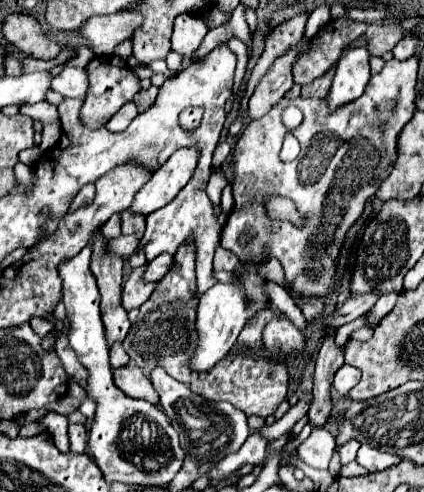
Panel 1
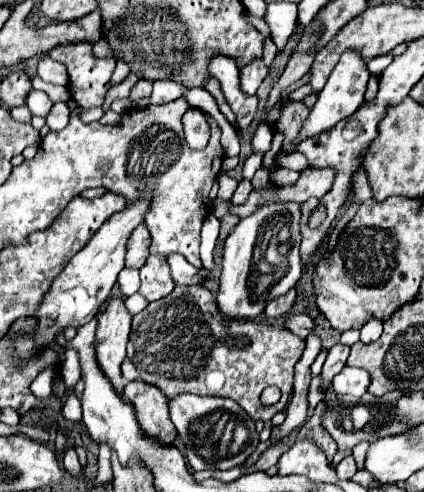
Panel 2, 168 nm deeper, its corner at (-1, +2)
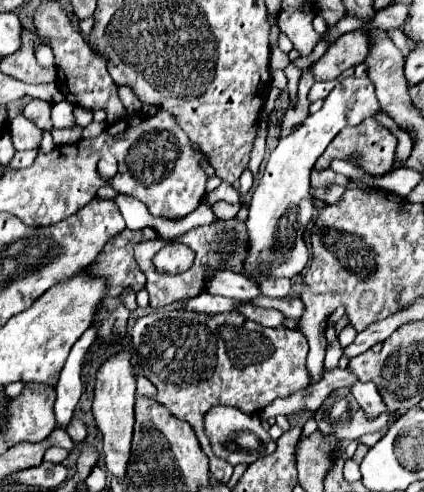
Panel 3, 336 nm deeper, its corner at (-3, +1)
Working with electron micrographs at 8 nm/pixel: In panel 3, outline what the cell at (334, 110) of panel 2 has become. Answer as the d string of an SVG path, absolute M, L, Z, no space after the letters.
M349 76L331 90L319 112L311 114L297 132L291 132L279 140L277 148L267 160L263 176L249 204L249 218L245 222L249 252L243 260L243 274L247 278L257 280L261 274L275 278L293 278L301 274L309 260L309 250L305 246L303 234L315 210L309 172L315 166L319 154L325 152L327 144L345 126L357 126L377 110L379 102L375 98L373 82L369 78Z

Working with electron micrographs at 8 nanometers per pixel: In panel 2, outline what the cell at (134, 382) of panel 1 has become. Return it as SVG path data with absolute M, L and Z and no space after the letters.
M143 381L129 383L123 393L133 401L137 421L141 431L145 431L145 437L153 437L153 441L161 441L161 445L173 445L177 431L169 419L169 399L159 389L145 385Z

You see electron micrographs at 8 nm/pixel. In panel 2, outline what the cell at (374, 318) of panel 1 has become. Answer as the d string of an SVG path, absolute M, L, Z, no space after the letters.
M371 319L361 329L361 341L363 343L375 343L383 333L383 323L379 319Z

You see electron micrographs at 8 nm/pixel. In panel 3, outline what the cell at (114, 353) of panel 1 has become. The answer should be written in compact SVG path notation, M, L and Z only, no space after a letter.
M141 372L137 374L137 396L155 396L155 386Z

